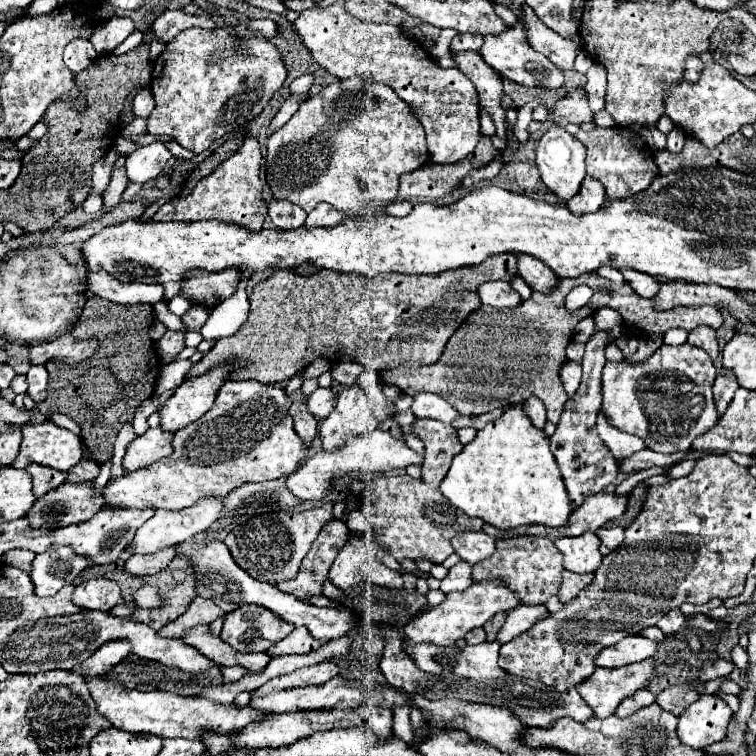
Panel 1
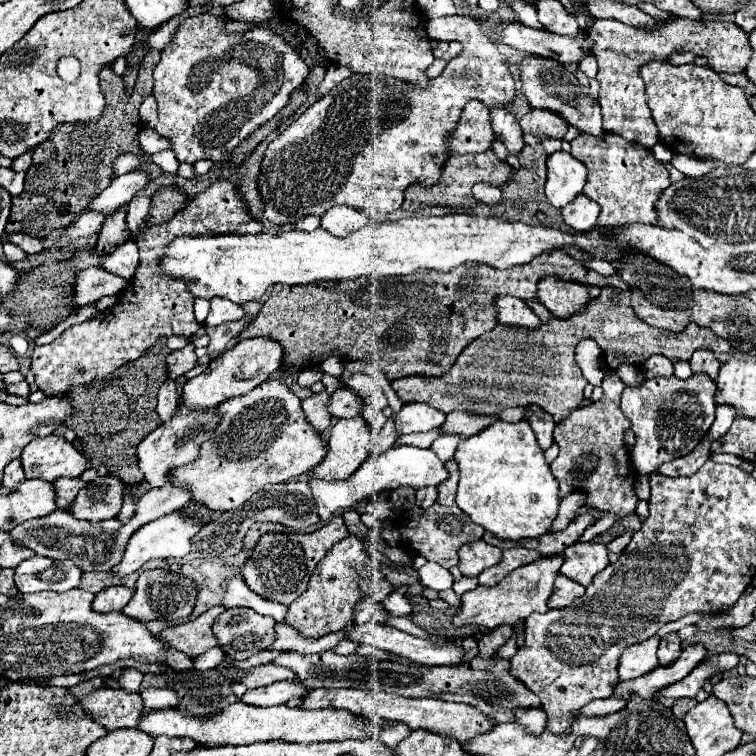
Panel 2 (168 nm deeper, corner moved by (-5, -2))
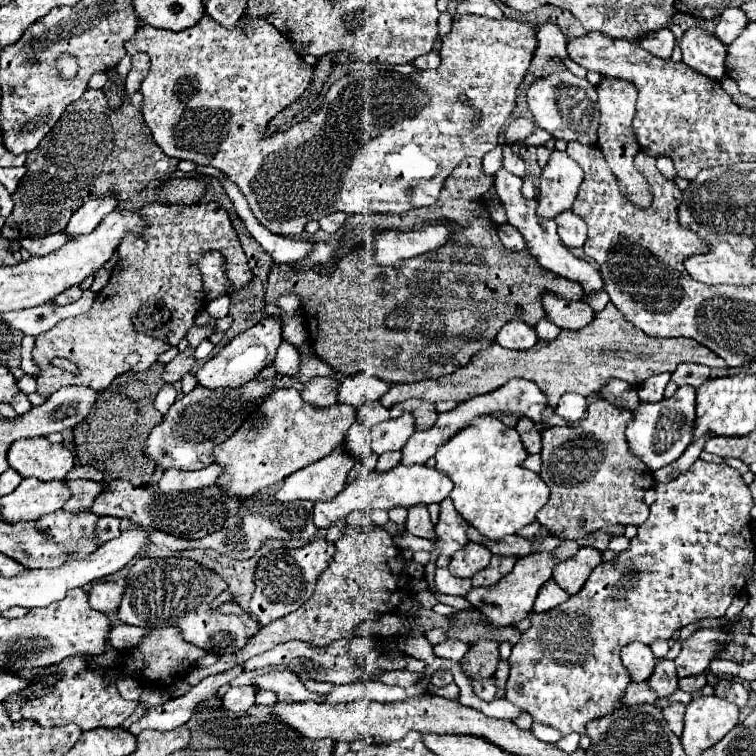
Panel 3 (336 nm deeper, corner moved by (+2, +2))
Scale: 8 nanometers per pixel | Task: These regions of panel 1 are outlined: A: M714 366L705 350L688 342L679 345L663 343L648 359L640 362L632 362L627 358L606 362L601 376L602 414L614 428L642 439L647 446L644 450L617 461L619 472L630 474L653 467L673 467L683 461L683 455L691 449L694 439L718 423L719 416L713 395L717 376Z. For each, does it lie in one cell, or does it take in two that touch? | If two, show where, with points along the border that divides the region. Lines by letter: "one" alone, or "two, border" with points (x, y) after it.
A: two, border (647, 446), (653, 451), (664, 453), (681, 452), (683, 454)

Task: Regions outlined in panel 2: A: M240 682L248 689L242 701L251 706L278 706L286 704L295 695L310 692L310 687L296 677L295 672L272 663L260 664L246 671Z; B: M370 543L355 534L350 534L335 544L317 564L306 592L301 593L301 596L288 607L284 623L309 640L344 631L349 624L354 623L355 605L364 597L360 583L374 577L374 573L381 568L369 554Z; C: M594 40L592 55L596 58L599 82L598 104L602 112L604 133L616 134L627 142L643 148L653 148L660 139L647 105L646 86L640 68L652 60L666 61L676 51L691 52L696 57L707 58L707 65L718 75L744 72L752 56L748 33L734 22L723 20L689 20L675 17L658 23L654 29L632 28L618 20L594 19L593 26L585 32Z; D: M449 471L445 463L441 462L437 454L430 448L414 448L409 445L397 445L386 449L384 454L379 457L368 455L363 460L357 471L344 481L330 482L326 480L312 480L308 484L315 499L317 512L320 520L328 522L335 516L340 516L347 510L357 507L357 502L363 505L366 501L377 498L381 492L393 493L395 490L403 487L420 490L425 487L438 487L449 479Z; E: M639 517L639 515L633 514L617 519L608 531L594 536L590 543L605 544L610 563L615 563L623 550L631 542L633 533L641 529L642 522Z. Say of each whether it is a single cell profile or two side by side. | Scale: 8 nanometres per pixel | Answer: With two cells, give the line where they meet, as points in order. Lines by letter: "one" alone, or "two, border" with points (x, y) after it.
A: two, border (296, 678), (275, 681), (267, 685), (248, 689)
B: one
C: one
D: one
E: two, border (633, 532), (631, 530), (625, 531), (614, 537), (606, 545)

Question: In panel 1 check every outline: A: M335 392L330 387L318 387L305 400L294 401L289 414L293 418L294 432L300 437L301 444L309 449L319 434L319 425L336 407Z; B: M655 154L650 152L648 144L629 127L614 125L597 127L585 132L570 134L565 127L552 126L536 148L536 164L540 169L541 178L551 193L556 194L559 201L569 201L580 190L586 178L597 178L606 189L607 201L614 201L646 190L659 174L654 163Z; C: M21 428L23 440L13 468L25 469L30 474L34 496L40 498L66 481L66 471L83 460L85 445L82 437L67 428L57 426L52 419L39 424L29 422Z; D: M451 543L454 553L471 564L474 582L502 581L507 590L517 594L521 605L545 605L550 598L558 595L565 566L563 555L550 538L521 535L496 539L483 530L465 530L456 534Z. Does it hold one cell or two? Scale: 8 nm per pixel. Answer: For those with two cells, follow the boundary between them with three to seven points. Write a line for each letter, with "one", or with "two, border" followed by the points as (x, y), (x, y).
A: two, border (305, 399), (307, 409), (320, 421)
B: two, border (575, 135), (586, 149), (585, 168), (587, 174)
C: two, border (25, 469), (30, 463), (34, 462), (47, 465), (50, 468), (58, 469), (65, 473)
D: two, border (497, 539), (494, 542), (493, 552), (471, 565)

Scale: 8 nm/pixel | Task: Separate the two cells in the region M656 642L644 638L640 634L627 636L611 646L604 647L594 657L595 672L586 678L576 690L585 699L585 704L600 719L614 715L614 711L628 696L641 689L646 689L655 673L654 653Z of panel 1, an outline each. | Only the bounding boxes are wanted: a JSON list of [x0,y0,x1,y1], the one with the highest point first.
[[594,634,657,668],[576,658,655,719]]

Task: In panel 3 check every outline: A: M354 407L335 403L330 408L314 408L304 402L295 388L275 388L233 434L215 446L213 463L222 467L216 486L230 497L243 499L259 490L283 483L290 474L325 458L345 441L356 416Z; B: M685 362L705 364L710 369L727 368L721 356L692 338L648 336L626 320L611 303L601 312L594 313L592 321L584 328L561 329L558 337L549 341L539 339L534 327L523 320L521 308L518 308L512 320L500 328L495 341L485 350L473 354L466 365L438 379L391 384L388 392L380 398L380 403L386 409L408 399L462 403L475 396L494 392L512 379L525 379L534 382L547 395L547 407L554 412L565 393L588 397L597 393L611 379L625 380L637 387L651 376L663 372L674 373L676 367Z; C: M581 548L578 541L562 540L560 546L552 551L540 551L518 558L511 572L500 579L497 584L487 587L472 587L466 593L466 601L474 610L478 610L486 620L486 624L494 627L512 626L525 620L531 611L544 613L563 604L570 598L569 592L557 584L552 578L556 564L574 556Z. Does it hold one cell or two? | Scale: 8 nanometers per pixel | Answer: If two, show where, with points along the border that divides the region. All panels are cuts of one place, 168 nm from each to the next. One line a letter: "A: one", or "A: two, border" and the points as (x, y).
A: one
B: two, border (539, 339), (534, 345), (525, 349), (511, 349), (501, 346), (494, 341)
C: two, border (551, 578), (537, 591), (533, 602), (533, 610)

